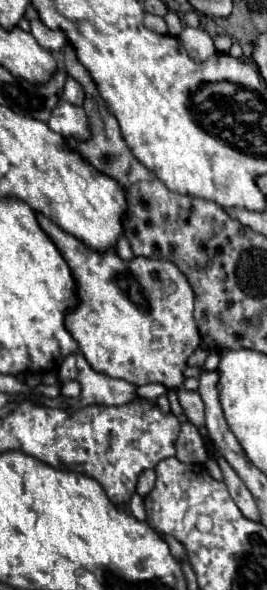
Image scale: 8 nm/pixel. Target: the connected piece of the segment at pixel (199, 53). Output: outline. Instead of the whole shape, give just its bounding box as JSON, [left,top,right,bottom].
[178,26,216,62]

